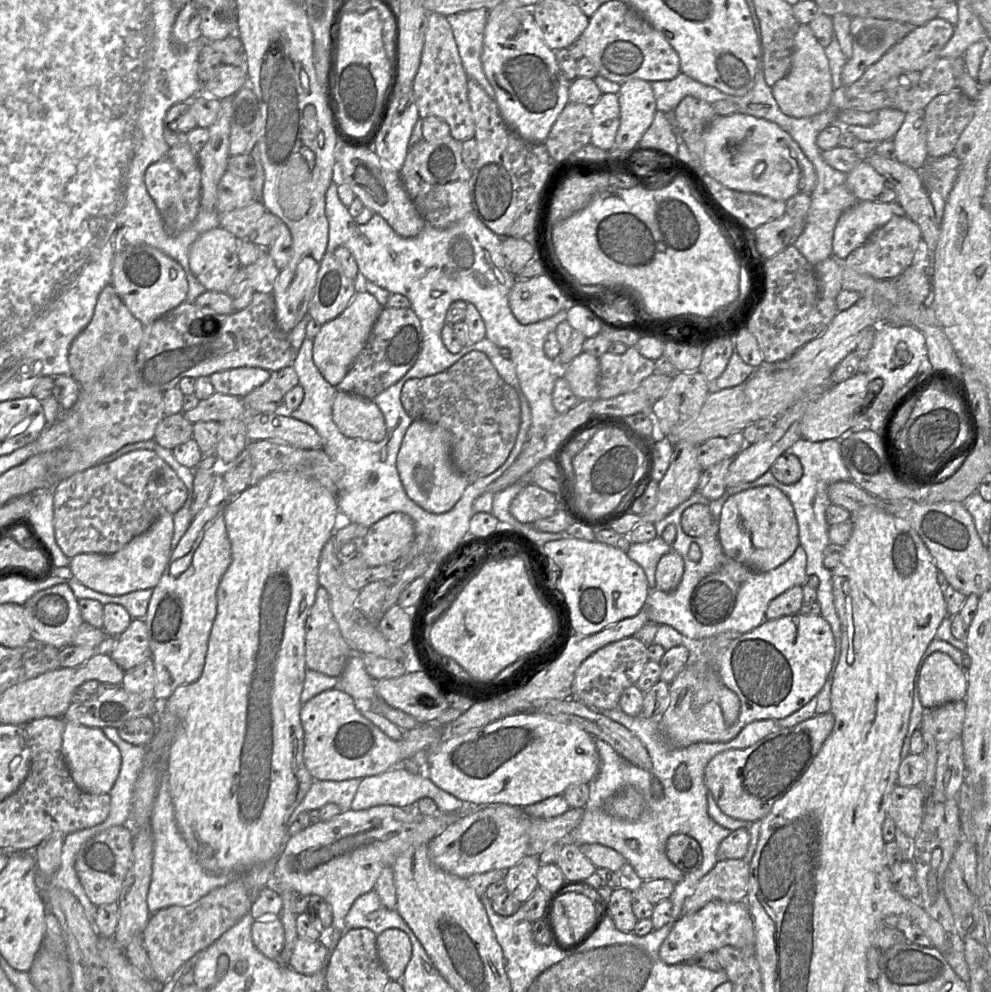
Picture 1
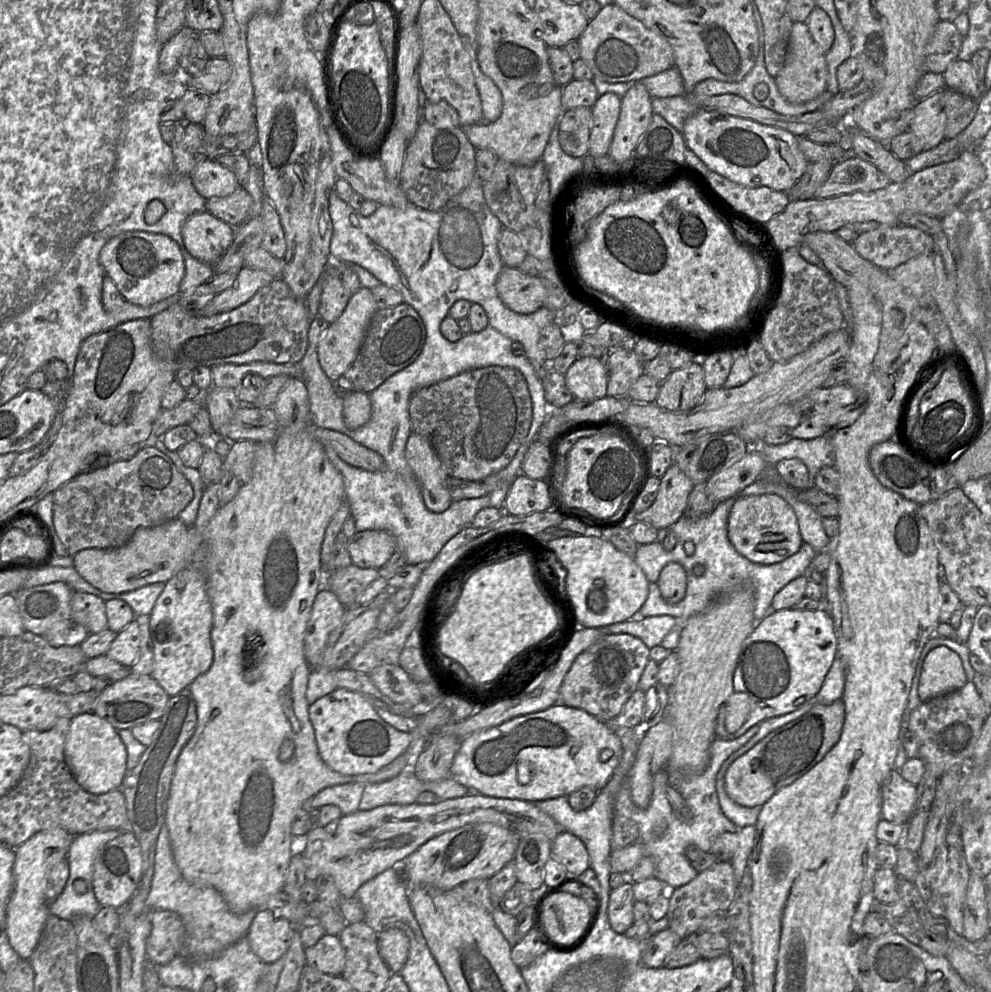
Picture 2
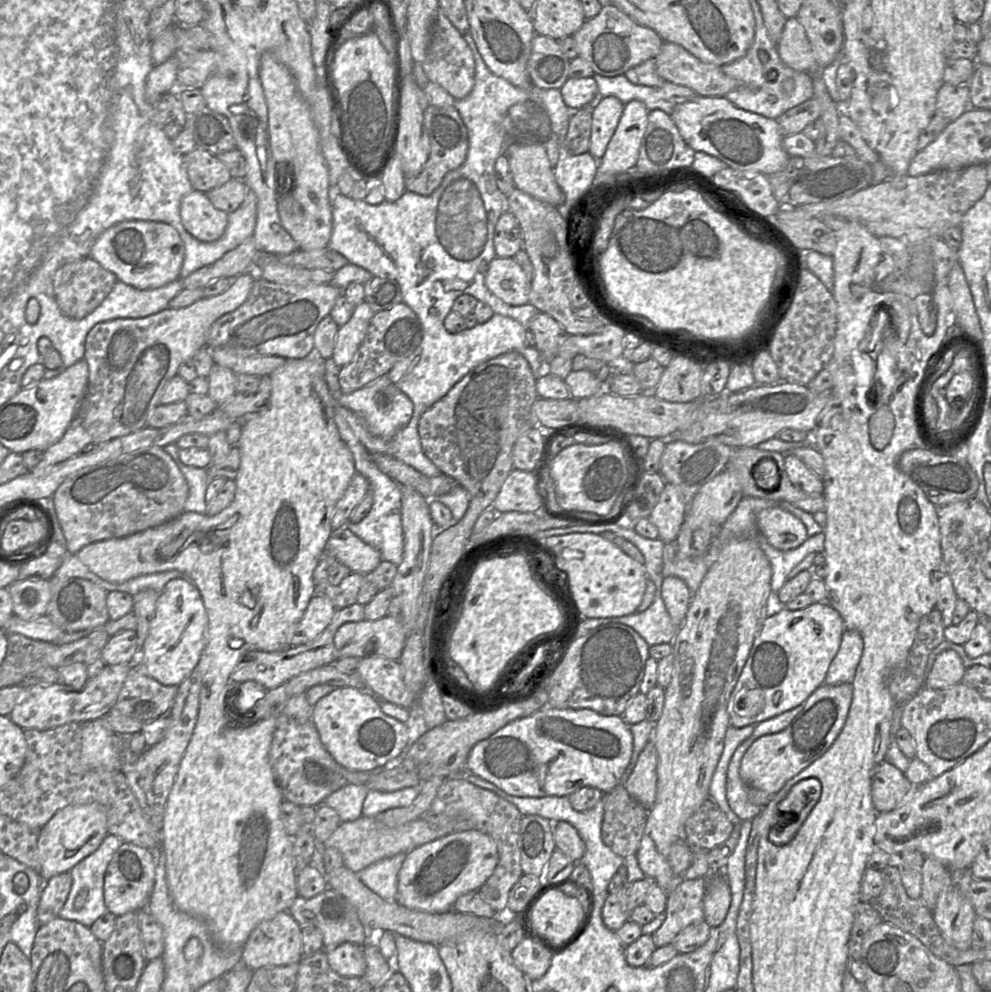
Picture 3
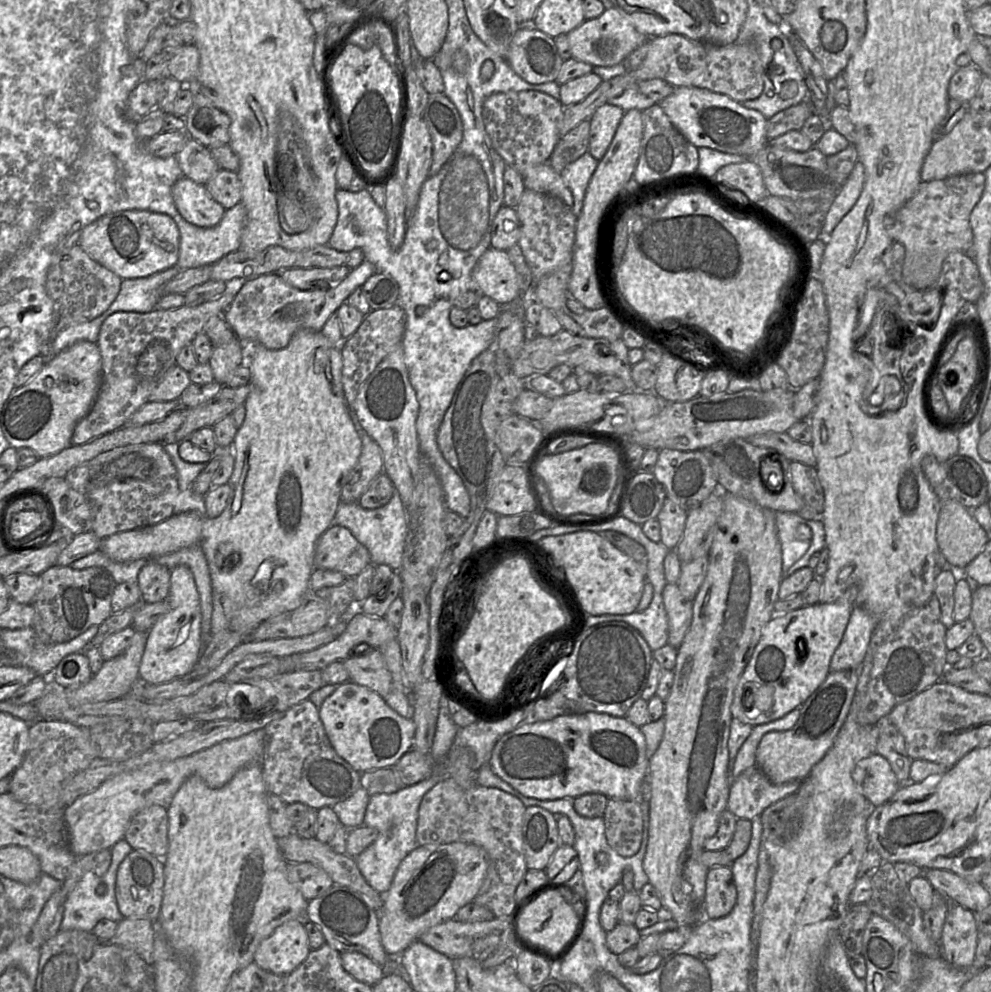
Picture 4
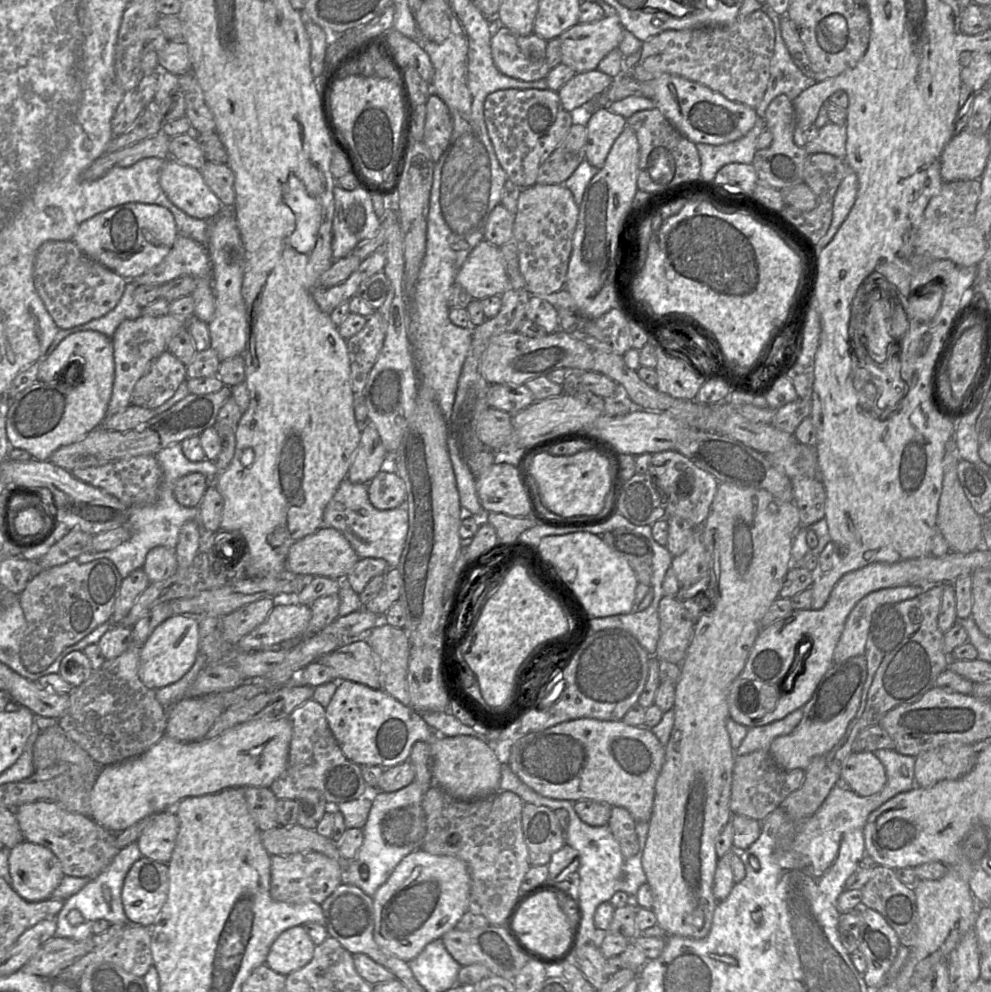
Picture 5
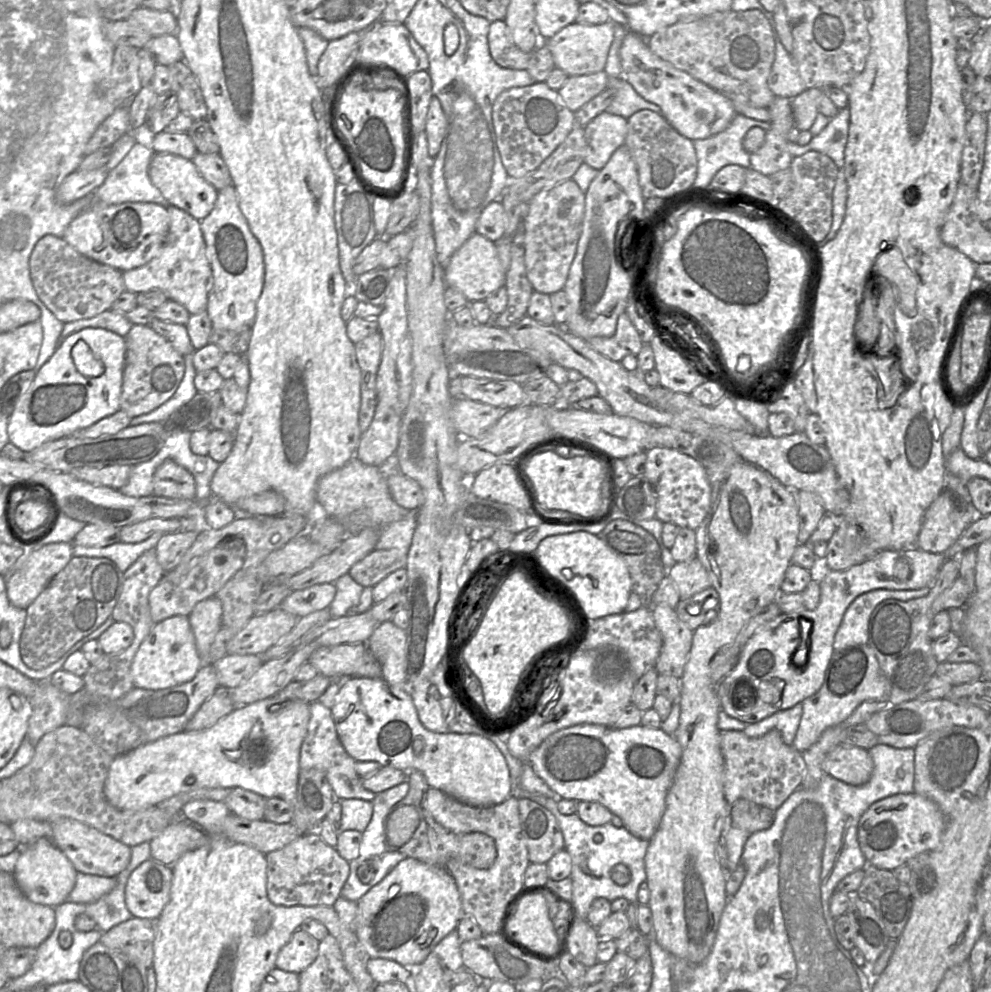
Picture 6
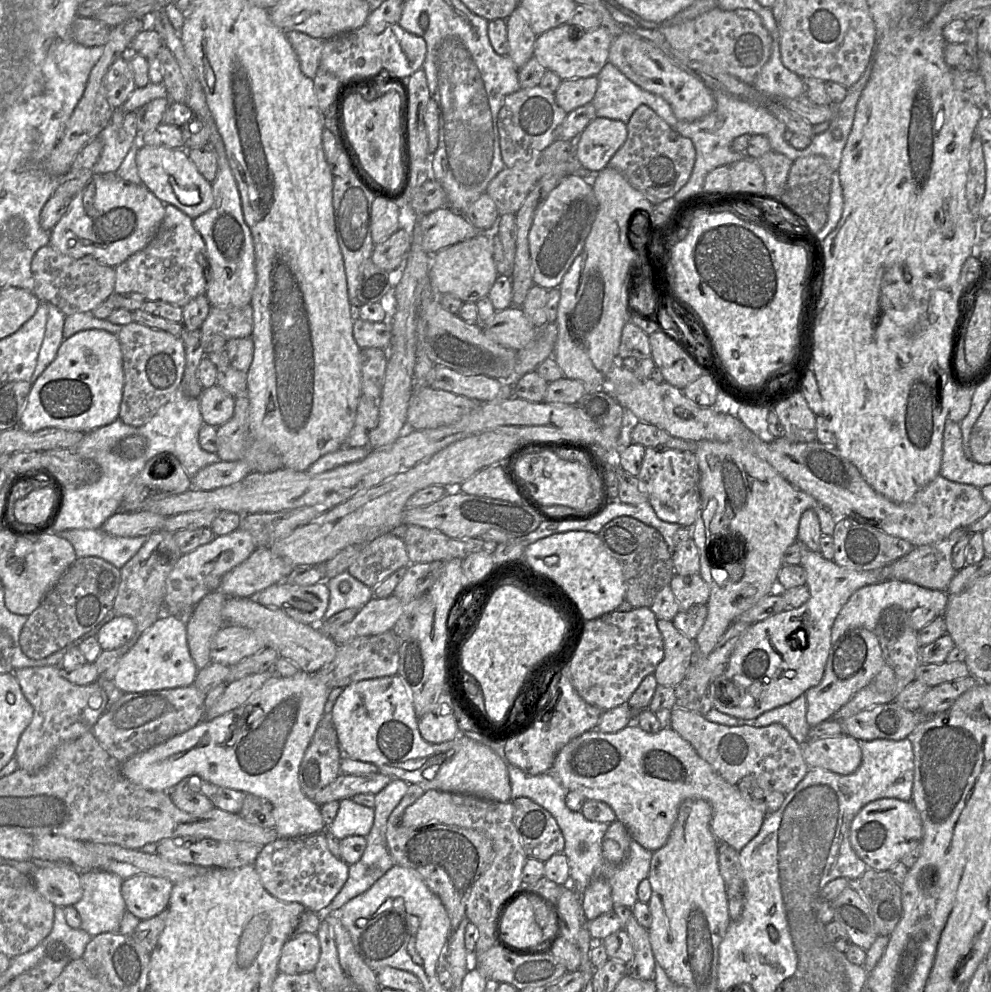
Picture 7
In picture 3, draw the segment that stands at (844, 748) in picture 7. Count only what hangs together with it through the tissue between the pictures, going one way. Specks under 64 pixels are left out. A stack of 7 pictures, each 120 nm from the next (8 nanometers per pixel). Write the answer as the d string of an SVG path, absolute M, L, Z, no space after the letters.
M887 760L878 765L871 786L873 805L878 813L901 805L913 788L905 774Z

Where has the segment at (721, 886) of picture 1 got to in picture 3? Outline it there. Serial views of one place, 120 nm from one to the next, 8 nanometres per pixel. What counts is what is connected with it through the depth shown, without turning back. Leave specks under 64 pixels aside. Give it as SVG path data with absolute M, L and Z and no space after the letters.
M706 877L683 879L668 895L666 919L653 934L656 948L668 945L685 927L704 920L703 898Z

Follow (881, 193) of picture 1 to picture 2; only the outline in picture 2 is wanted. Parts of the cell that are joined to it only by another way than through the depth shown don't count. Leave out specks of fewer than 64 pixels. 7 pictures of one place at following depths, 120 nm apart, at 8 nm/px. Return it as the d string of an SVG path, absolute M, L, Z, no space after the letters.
M851 157L836 161L814 198L832 198L854 192L870 192L887 187L890 179L873 164Z

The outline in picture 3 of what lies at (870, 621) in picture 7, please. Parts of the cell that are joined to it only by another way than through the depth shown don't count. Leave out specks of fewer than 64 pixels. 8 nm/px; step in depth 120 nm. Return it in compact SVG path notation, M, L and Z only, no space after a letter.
M845 629L839 649L832 660L824 683L834 686L852 683L863 652L863 639L856 630Z

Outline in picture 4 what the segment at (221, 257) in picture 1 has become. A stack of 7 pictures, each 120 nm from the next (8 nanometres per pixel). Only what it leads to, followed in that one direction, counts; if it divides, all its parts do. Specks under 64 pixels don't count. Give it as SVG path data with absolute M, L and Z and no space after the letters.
M185 176L172 186L172 196L182 217L199 227L214 227L221 221L226 210L208 194L204 185Z

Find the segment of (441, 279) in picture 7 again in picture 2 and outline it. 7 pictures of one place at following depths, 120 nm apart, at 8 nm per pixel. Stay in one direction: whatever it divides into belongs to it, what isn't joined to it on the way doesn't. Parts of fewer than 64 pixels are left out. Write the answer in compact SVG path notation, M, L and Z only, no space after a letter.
M504 266L496 281L496 290L504 304L519 314L530 314L544 306L546 289L537 276L530 276L518 268Z

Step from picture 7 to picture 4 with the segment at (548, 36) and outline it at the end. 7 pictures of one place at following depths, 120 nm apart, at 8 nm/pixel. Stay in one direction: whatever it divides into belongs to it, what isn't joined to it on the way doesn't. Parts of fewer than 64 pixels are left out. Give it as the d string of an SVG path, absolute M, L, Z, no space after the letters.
M615 7L605 10L598 18L585 20L567 34L571 56L591 66L610 67L622 63L648 37L639 33L628 19Z

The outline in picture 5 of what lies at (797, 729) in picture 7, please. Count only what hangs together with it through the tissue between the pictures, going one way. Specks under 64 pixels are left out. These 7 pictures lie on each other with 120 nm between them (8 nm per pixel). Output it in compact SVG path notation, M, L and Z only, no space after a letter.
M802 709L795 710L781 720L748 729L735 755L746 755L755 751L769 752L770 745L775 738L790 734L800 723L803 716Z

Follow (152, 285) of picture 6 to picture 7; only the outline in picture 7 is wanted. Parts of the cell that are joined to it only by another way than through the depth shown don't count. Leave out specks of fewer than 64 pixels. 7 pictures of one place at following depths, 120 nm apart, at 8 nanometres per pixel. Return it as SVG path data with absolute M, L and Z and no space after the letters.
M165 204L163 220L146 247L116 266L114 292L136 292L146 300L164 301L183 308L195 297L206 294L205 268L208 265L205 242L193 225L193 219L171 204Z

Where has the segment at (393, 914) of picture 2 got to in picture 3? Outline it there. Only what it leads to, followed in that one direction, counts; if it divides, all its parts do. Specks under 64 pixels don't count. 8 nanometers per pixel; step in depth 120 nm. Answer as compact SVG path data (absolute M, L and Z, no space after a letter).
M407 853L382 859L358 873L359 879L388 902L397 902L398 875Z

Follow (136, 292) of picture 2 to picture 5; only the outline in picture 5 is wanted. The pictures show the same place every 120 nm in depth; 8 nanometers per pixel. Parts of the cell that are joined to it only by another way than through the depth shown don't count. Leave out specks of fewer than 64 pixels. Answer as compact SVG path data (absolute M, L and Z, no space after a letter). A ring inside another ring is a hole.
M133 202L110 208L82 222L72 241L85 255L129 281L157 266L168 255L178 235L175 218L167 208ZM148 231L160 241L159 245L146 240Z

